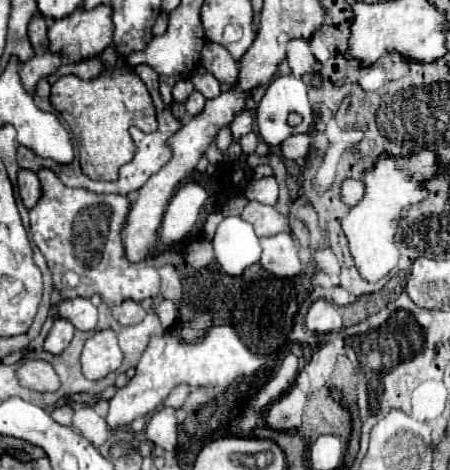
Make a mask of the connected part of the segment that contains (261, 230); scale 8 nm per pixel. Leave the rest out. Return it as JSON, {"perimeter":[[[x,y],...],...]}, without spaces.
{"perimeter":[[[247,202],[247,206],[241,212],[241,218],[253,224],[255,234],[259,238],[275,236],[281,230],[285,230],[285,226],[287,226],[285,218],[273,206],[267,206],[261,202]]]}

